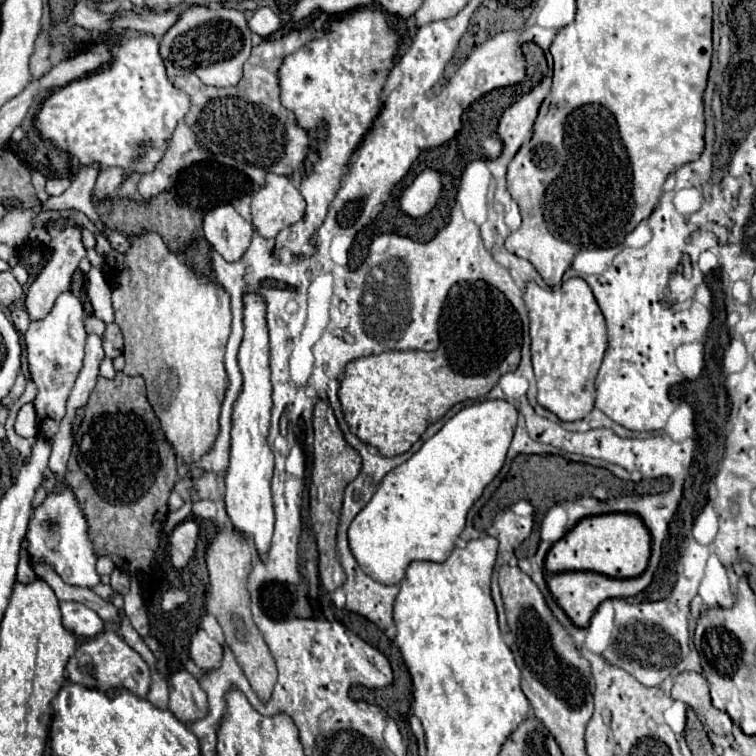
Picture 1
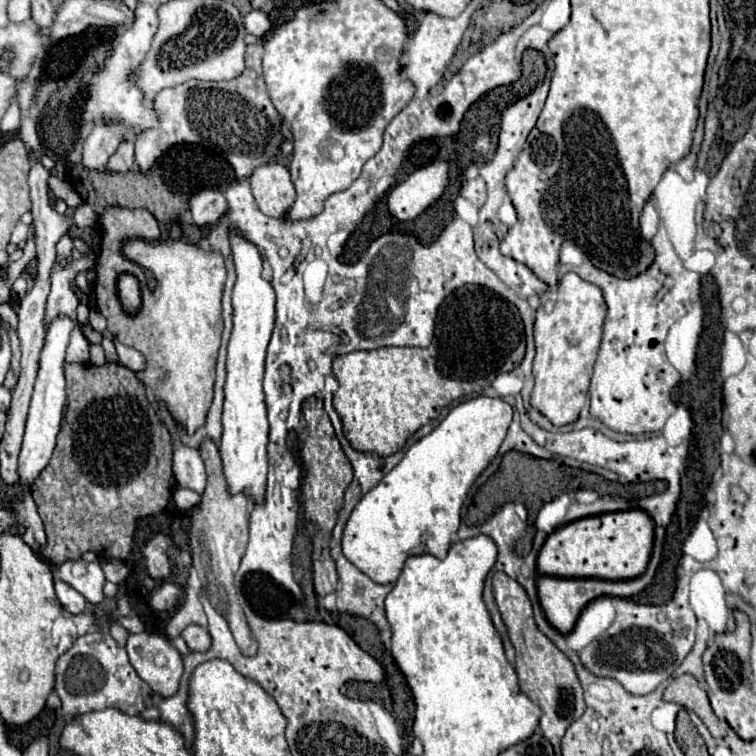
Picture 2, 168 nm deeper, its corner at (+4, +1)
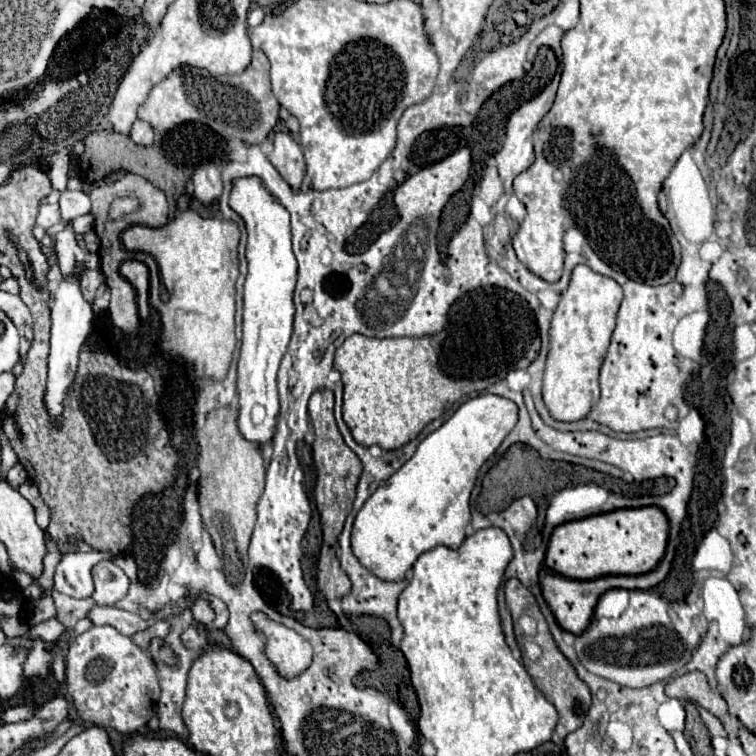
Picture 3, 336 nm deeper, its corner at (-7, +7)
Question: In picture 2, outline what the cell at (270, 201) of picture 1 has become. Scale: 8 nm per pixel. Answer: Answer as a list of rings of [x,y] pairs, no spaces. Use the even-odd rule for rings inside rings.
[[[282,164],[258,166],[250,176],[252,192],[260,210],[268,216],[286,216],[296,198],[290,172]]]

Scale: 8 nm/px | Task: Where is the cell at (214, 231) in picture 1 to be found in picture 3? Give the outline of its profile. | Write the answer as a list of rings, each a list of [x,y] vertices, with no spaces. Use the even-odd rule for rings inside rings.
[[[201,164],[193,174],[193,188],[195,188],[193,194],[201,204],[209,206],[209,204],[217,202],[223,192],[223,182],[221,182],[221,174],[219,174],[217,166]]]

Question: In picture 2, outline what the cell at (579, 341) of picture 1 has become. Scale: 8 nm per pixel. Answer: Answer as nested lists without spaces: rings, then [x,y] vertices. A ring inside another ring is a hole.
[[[568,272],[556,292],[542,294],[542,306],[538,308],[536,322],[534,322],[534,338],[536,338],[536,358],[534,358],[534,392],[532,392],[532,406],[544,414],[554,426],[564,426],[576,422],[580,410],[588,404],[588,386],[592,368],[596,362],[596,354],[600,348],[602,338],[602,324],[606,318],[606,302],[602,290],[582,280],[578,274]]]

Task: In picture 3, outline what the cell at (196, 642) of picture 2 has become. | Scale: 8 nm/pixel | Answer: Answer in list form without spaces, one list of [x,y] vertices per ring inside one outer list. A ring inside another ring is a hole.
[[[197,600],[197,602],[193,604],[191,612],[193,612],[193,620],[195,620],[199,626],[205,626],[205,628],[207,628],[207,626],[213,624],[215,614],[213,614],[213,608],[209,606],[209,602],[205,602],[205,600]]]

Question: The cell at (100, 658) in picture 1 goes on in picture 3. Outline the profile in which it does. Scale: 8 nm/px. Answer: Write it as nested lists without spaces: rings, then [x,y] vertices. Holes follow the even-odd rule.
[[[93,626],[77,636],[69,646],[65,666],[67,696],[81,720],[115,728],[121,734],[133,734],[145,728],[157,712],[159,678],[155,678],[153,658],[113,626]]]

